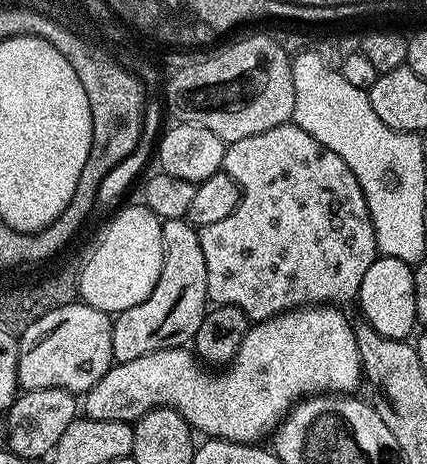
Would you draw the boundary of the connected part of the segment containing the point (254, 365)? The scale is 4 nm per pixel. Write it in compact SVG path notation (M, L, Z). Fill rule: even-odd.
M311 304L301 308L285 310L283 314L278 314L275 318L268 318L265 322L254 322L250 329L246 331L244 340L240 344L240 348L236 352L233 362L221 372L215 372L213 369L207 368L186 348L157 350L156 352L148 352L148 356L140 356L136 360L117 363L110 367L109 372L106 373L91 390L86 391L84 395L85 417L91 418L92 420L120 420L121 422L133 424L137 422L139 418L143 418L150 410L155 410L158 406L168 406L171 410L180 412L180 416L191 428L195 431L203 430L206 436L209 436L211 439L224 438L228 442L257 443L265 436L266 429L268 429L268 434L271 428L277 427L278 423L290 413L290 408L295 402L316 394L341 394L346 396L351 392L357 391L354 389L357 388L358 381L361 383L364 378L360 352L356 348L356 336L354 335L354 327L351 319L346 319L338 310L341 309L334 304Z

